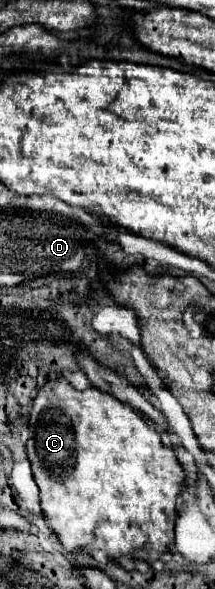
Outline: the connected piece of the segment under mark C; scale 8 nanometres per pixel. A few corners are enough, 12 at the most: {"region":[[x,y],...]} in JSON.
{"region":[[62,375],[26,443],[64,549],[152,563],[184,471],[156,425]]}

